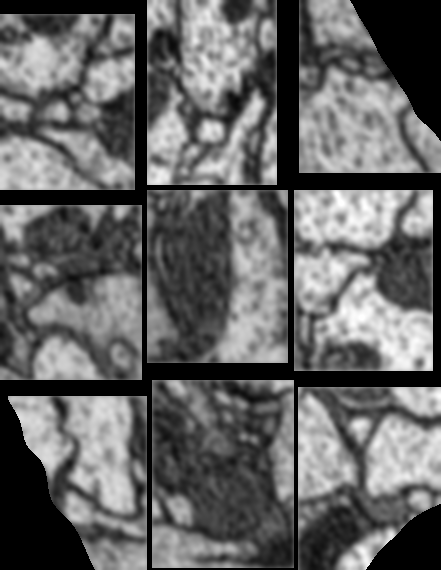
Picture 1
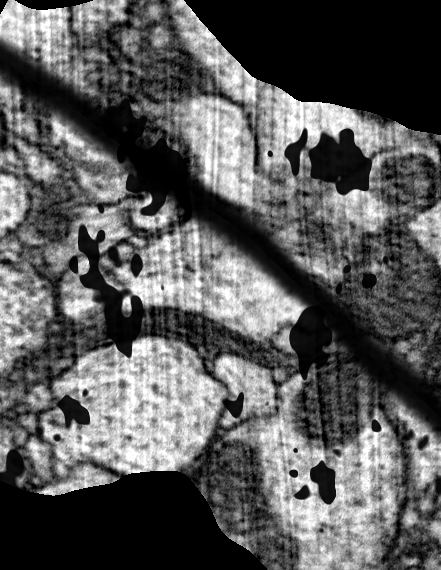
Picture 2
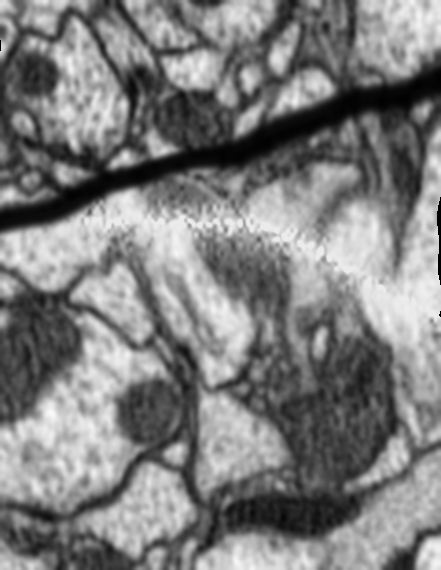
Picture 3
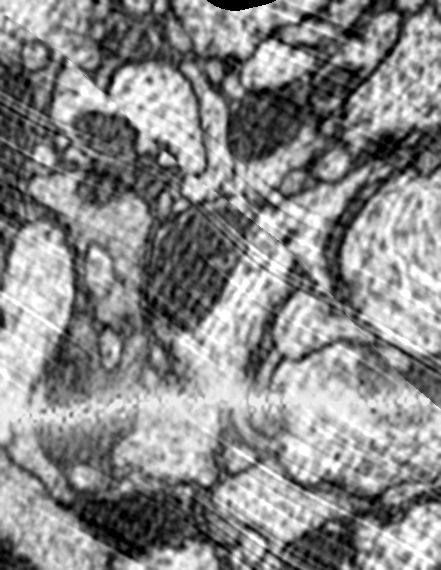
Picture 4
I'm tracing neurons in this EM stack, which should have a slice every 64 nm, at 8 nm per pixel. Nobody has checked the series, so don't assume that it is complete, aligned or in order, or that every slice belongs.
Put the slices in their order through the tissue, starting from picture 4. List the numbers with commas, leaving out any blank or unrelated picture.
4, 1, 3, 2

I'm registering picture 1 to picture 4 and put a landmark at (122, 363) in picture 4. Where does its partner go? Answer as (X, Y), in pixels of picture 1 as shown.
(196, 424)

